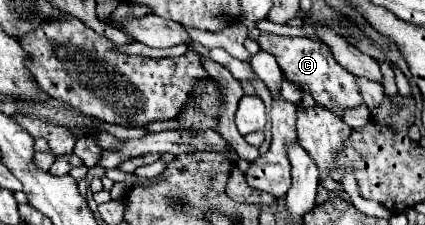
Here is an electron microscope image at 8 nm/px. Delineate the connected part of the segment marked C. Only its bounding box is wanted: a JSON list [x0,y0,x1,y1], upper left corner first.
[257,32,363,118]

